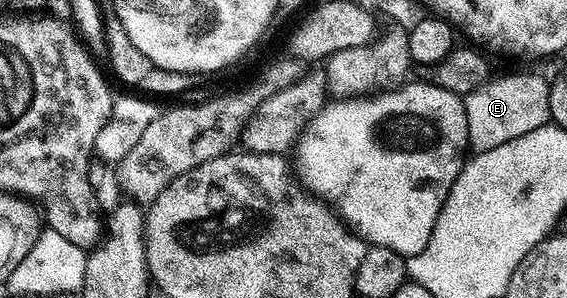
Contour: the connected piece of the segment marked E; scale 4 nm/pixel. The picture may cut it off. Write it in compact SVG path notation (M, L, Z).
M501 75L498 79L487 78L472 92L466 94L463 102L467 113L469 147L474 152L496 149L506 141L515 141L515 137L523 137L523 133L531 133L531 129L539 129L543 124L550 122L549 84L550 80L541 75Z

